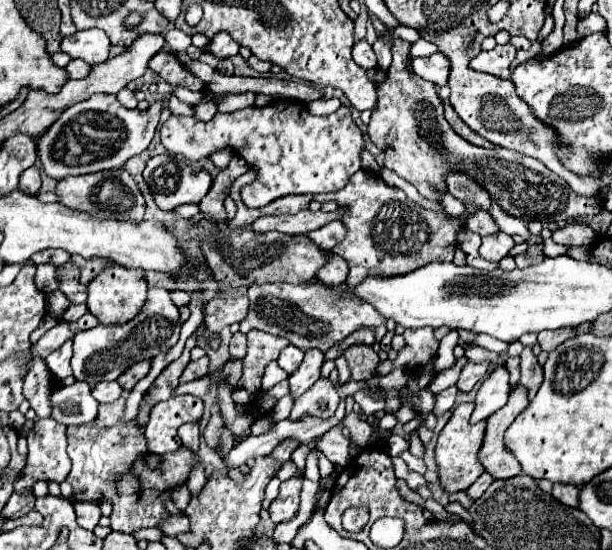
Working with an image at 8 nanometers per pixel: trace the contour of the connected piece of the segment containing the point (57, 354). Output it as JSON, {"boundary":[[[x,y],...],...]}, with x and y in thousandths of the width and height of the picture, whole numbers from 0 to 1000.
{"boundary":[[[108,620],[95,638],[85,638],[75,649],[75,664],[85,675],[85,682],[92,682],[92,689],[105,689],[114,685],[114,645],[118,645],[118,620]]]}

